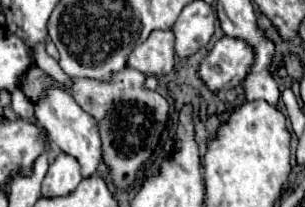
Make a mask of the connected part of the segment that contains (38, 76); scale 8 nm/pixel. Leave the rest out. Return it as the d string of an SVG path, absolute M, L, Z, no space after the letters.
M33 67L33 69L29 69L25 75L23 75L23 79L21 79L21 91L31 99L31 101L35 101L35 99L39 99L41 97L41 91L43 91L43 87L47 85L47 83L55 83L51 77L47 77L39 67Z

